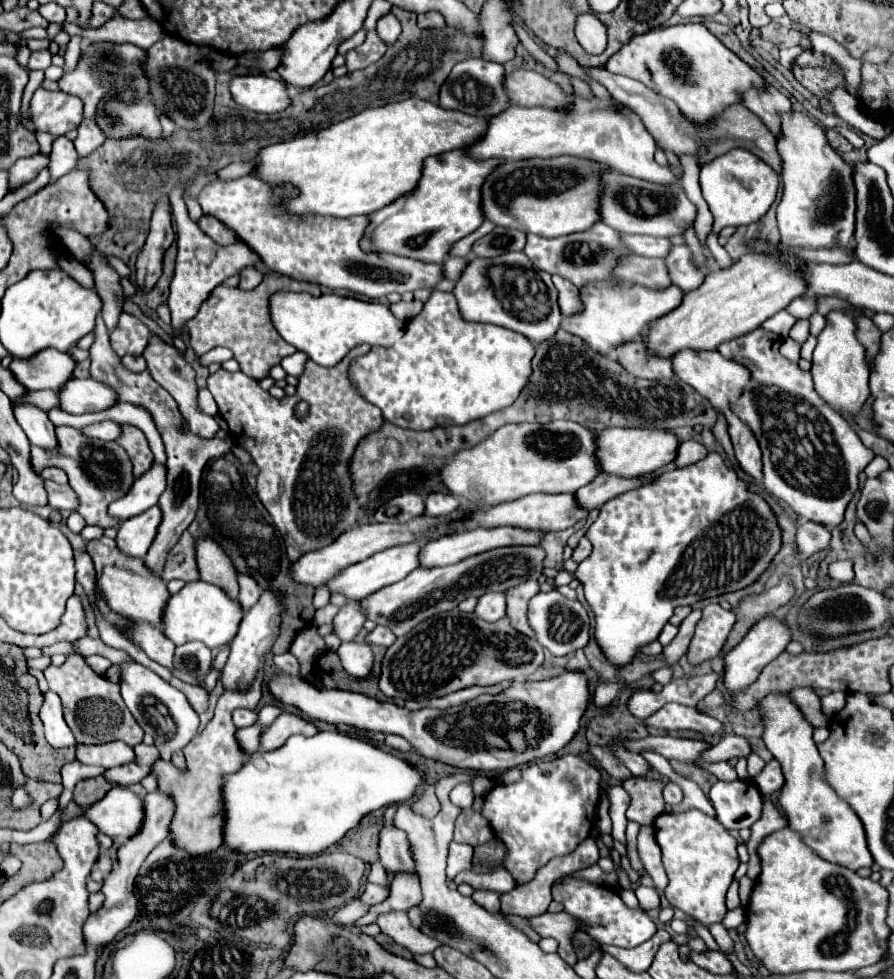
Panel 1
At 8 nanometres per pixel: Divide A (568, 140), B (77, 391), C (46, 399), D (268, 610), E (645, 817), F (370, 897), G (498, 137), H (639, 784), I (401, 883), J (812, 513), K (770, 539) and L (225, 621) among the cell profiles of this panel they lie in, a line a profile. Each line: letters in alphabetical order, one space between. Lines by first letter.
A G
B
C
D
E H
F
I
J
K
L

